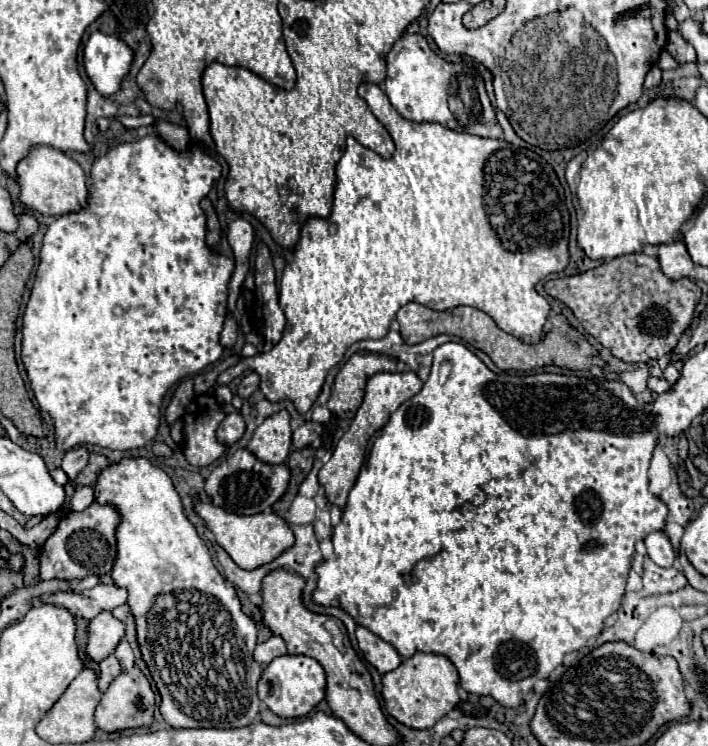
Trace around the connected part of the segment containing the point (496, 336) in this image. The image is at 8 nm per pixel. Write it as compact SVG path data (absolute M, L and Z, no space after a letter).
M408 303L398 311L396 319L400 323L400 335L404 337L404 341L408 345L422 343L422 341L426 341L434 335L440 335L440 333L448 333L448 335L454 335L454 337L474 345L476 349L484 351L500 369L526 371L526 369L534 369L534 367L542 367L542 365L550 365L550 363L556 363L558 367L564 367L564 369L588 369L590 365L600 365L600 367L604 365L598 351L586 341L584 335L580 335L574 327L570 327L566 317L562 317L562 315L552 315L548 319L544 339L540 339L534 345L522 343L514 335L500 331L496 327L496 323L492 321L492 317L476 307L456 307L456 309L438 313L438 311L432 311L420 303Z

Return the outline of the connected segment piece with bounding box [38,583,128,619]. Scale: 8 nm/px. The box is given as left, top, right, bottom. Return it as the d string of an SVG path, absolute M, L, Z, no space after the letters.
M98 583L96 587L80 591L80 593L64 589L64 591L40 595L38 599L46 601L46 603L58 603L58 605L70 609L78 617L94 619L102 611L112 611L118 605L124 605L128 599L128 591L114 583L112 585Z

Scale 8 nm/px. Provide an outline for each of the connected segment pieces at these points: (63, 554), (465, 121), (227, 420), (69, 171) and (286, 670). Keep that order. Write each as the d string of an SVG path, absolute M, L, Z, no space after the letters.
M92 503L82 513L68 513L58 529L48 537L40 553L40 579L84 579L88 575L110 573L116 559L116 525L120 515L110 505Z
M402 35L386 55L386 81L384 91L392 103L392 107L412 121L430 121L440 123L452 131L466 131L480 137L502 139L502 127L496 119L484 117L484 107L478 99L476 79L468 73L464 63L450 63L438 57L430 47L428 41L416 35Z
M230 413L224 417L224 421L220 423L216 435L218 435L218 441L222 445L234 445L246 431L246 423L242 419L240 413Z
M40 145L32 149L32 153L20 161L18 165L18 179L20 179L20 199L30 209L42 215L68 215L80 213L88 207L90 191L86 187L86 175L82 167L70 159L64 151Z
M284 655L276 657L268 669L262 671L260 683L258 683L258 695L260 699L270 707L272 713L294 719L294 717L304 717L308 715L326 695L326 675L322 665L304 655Z

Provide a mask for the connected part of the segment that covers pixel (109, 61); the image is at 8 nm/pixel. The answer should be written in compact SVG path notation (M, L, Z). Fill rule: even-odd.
M100 31L88 37L84 45L84 69L102 97L110 97L120 89L130 63L132 51L118 37L110 37Z

